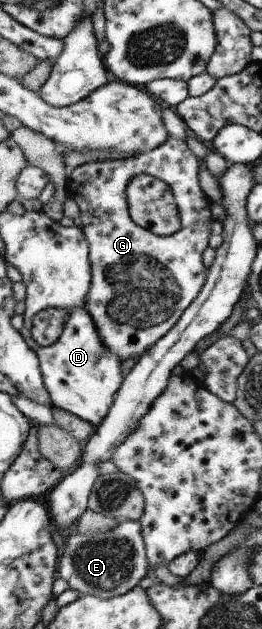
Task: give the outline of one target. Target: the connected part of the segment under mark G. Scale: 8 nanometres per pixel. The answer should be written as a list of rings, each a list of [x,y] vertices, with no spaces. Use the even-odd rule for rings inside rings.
[[[170,135],[161,146],[144,153],[137,153],[131,158],[90,161],[79,165],[71,172],[66,184],[68,198],[72,198],[79,205],[79,218],[82,221],[80,229],[84,231],[91,247],[92,286],[89,287],[85,298],[85,308],[92,315],[105,348],[117,354],[121,362],[130,358],[138,361],[160,338],[175,328],[177,321],[187,312],[188,306],[196,300],[201,289],[207,284],[207,275],[201,256],[205,248],[209,246],[213,215],[209,208],[211,204],[205,198],[201,184],[199,184],[199,157],[193,154],[188,143]],[[143,172],[155,174],[172,187],[176,204],[182,211],[183,226],[171,236],[161,237],[145,230],[133,222],[129,214],[128,185],[131,178]]]

